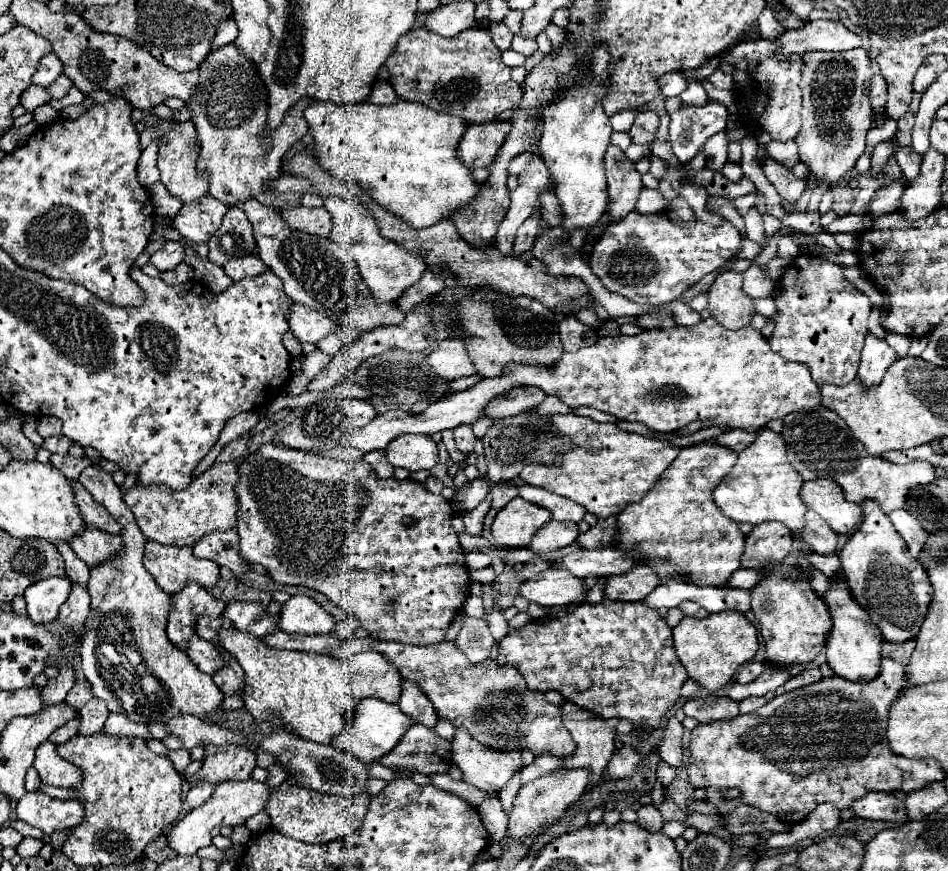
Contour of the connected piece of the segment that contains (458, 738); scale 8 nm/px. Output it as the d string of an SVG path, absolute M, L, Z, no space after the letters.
M457 729L453 735L451 759L463 771L463 781L475 785L481 791L489 791L489 793L499 793L503 789L503 785L511 779L511 775L523 767L519 751L501 753L499 749L485 749L485 745L477 743L475 737L469 737L469 733L465 733L465 729Z

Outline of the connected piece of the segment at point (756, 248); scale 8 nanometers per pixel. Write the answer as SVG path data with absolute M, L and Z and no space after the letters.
M743 238L741 242L741 249L739 249L739 253L734 257L735 259L748 259L754 260L758 254L760 253L760 245L752 242L747 238Z

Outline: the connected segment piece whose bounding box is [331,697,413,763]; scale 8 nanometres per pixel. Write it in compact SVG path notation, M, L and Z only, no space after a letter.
M361 699L357 703L357 709L353 711L353 717L351 717L351 723L349 727L333 741L331 741L331 747L337 747L341 751L347 751L347 753L353 753L359 761L363 763L373 763L373 761L379 761L385 753L389 753L397 743L399 739L405 735L405 731L413 725L413 719L407 717L397 703L387 703L387 701L381 701L381 699Z

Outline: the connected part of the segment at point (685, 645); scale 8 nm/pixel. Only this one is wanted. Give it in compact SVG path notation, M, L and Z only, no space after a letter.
M721 611L707 615L705 619L683 617L673 629L673 641L679 661L685 665L689 677L709 691L717 691L727 685L735 673L759 651L759 633L755 625L743 615L733 611Z

